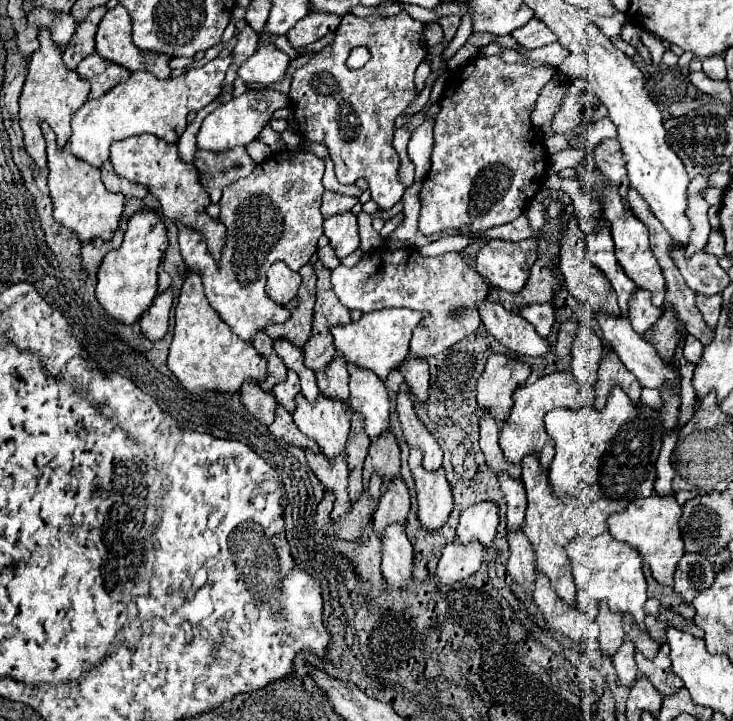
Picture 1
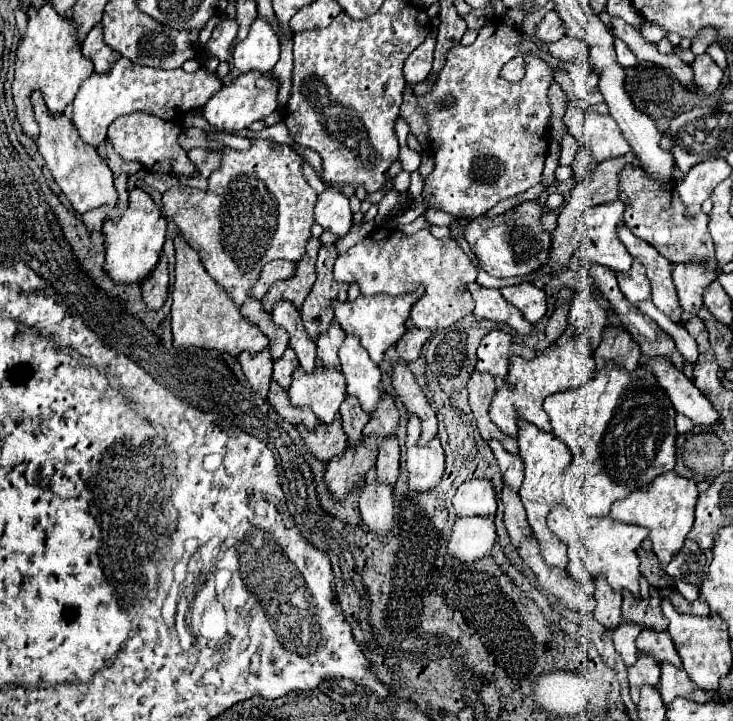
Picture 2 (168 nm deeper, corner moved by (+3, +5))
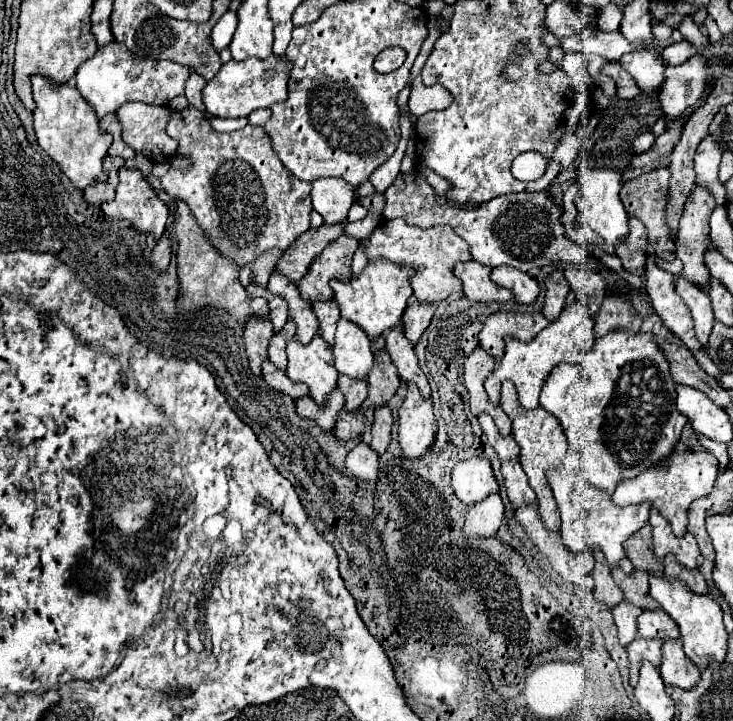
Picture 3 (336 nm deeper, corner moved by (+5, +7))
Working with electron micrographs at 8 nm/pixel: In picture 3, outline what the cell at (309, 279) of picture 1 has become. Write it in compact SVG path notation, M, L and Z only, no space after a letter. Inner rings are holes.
M321 225L319 229L309 229L307 233L299 235L295 245L283 253L283 261L275 267L275 273L289 277L295 285L301 281L301 277L307 275L311 263L315 257L343 233L343 225Z

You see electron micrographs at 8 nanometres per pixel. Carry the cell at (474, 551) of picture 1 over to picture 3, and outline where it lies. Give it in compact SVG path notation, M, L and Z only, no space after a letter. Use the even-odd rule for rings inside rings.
M497 493L471 505L465 515L463 535L465 537L481 537L481 539L493 537L501 527L503 513L505 513L505 507Z

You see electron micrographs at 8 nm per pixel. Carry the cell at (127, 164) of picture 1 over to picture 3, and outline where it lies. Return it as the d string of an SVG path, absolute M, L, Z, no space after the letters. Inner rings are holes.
M127 103L117 109L117 119L123 129L123 141L129 145L135 153L145 155L149 161L169 161L177 151L177 141L173 141L165 133L165 125L171 117L169 107L155 107L155 105L143 105L143 103Z

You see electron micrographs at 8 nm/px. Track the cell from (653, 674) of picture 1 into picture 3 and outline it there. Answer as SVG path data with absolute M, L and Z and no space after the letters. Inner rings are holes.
M643 611L637 619L639 625L639 635L643 639L679 639L679 629L677 625L671 621L671 617L667 617L665 611L657 611L657 613L649 613Z

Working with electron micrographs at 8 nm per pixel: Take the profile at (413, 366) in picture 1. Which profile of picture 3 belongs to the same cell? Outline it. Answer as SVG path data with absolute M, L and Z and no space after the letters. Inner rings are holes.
M415 299L409 301L409 305L403 313L403 331L413 345L417 345L419 337L429 327L431 317L435 313L435 307L437 305L419 305Z

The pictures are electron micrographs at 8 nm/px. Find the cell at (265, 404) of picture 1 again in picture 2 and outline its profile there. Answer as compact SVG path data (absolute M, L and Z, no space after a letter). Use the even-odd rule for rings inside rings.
M269 347L265 351L259 351L257 355L249 355L247 351L239 355L239 363L243 367L243 373L251 387L265 399L271 383L271 369L273 369L273 359L269 355Z

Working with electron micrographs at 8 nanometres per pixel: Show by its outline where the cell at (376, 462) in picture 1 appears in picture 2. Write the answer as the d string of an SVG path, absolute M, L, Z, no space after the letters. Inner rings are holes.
M383 391L371 419L363 427L363 433L365 435L377 433L379 437L387 437L387 435L397 433L397 427L399 427L399 413L395 407L395 397Z

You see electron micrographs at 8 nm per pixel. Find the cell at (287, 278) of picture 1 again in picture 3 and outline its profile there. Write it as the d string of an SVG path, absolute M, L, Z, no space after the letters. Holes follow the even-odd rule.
M271 249L267 253L263 253L263 257L255 259L251 265L245 265L239 273L239 281L243 287L247 285L259 285L259 287L267 287L267 279L273 273L277 261L283 257L283 251L279 249Z

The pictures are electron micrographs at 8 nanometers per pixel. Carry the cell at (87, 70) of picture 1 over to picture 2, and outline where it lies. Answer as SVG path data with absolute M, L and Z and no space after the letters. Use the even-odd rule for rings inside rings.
M97 23L83 41L83 55L95 63L95 71L107 71L121 55L105 45L101 35L101 23Z

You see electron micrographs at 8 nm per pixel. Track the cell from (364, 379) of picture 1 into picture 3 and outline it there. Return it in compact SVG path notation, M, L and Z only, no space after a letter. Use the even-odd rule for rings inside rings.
M339 319L337 325L333 357L335 357L337 371L355 379L367 379L375 363L369 337L363 333L363 329L343 319Z

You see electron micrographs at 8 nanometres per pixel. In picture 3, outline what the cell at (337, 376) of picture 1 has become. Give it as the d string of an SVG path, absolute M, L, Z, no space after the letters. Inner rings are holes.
M315 301L313 305L313 313L319 319L319 335L325 343L333 345L333 335L337 329L337 321L339 321L339 307L335 305L335 301Z

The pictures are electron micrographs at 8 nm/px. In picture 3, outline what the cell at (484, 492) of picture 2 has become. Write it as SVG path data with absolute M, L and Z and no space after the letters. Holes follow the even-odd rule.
M471 457L467 461L459 461L453 467L451 489L465 505L475 505L483 501L487 495L497 493L499 485L493 477L489 459Z

